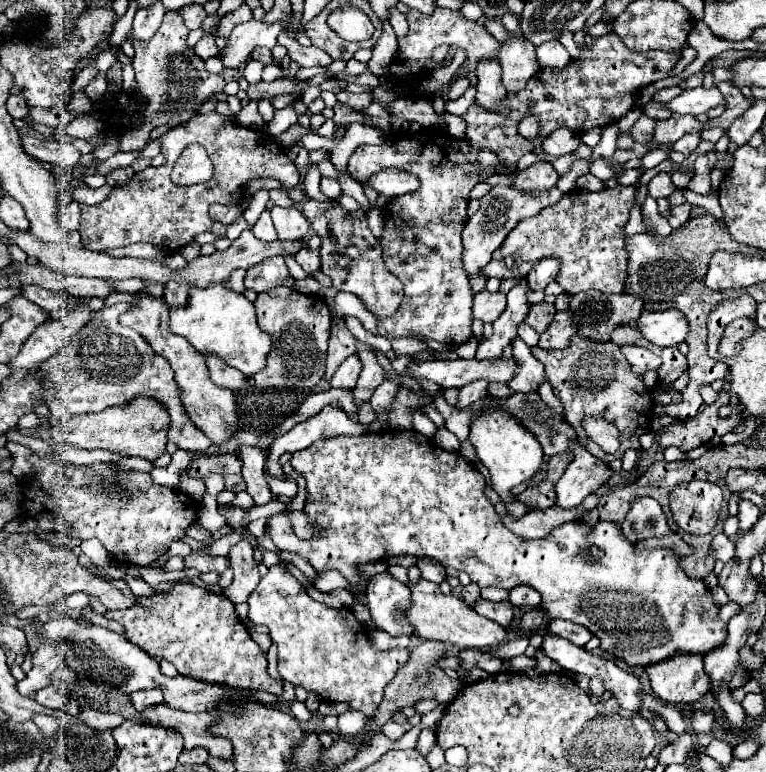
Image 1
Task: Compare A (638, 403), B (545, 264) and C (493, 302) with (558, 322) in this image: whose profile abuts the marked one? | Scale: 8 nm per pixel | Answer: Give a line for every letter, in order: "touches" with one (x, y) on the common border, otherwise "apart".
A: touches (557, 348)
B: apart
C: apart

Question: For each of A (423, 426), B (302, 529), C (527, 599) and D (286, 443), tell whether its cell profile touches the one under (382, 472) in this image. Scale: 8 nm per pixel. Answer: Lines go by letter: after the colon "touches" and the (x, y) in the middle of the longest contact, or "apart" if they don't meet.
A: touches (421, 434)
B: touches (294, 531)
C: touches (532, 588)
D: touches (330, 437)

